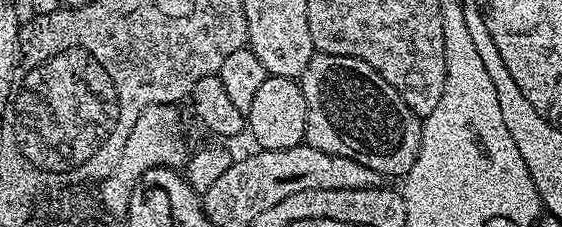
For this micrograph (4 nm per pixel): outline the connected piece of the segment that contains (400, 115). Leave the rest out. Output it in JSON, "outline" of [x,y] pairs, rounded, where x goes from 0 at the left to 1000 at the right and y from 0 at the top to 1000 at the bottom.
{"outline":[[[562,229],[530,357],[548,480],[546,639],[594,687],[623,687],[680,775],[730,758],[747,665],[749,524],[658,282],[630,247]]]}

